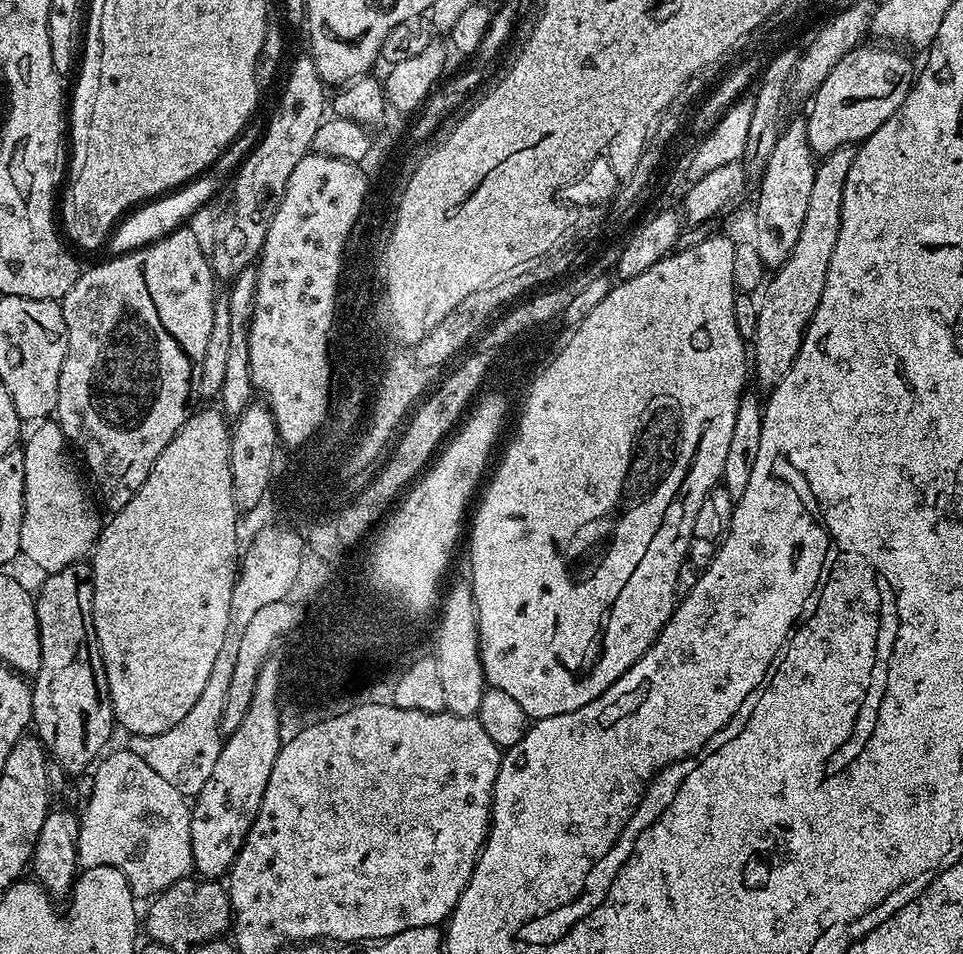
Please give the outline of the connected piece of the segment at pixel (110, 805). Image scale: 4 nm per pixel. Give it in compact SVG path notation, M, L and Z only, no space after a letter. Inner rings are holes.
M127 748L107 753L93 771L92 790L79 830L79 858L81 867L110 865L122 870L130 882L132 895L149 899L174 882L185 879L192 871L193 848L190 846L191 807L187 797L159 776L147 763Z

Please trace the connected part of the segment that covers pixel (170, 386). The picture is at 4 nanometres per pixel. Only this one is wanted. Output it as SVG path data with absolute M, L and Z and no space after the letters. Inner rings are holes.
M188 226L179 227L161 240L154 241L144 248L128 252L124 255L113 255L101 264L96 264L93 268L85 267L80 276L70 286L70 290L64 296L62 307L64 310L64 321L66 322L66 334L68 335L68 349L66 358L62 362L62 374L58 378L58 402L54 413L54 420L60 424L61 430L70 441L71 447L84 455L84 460L88 463L88 468L92 471L92 480L96 483L96 488L100 491L100 496L104 499L104 504L108 507L109 513L122 510L138 490L142 490L142 482L150 474L154 462L158 462L158 454L170 446L174 434L188 419L190 407L188 399L194 396L194 385L199 381L202 370L202 358L206 358L206 342L210 342L210 326L214 326L214 310L218 293L218 281L212 275L212 266L208 262L205 249L202 247L202 240L191 232Z

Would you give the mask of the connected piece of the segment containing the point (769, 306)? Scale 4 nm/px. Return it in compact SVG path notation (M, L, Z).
M849 146L834 150L817 163L810 203L798 242L794 242L790 258L786 258L782 267L771 273L759 293L756 310L758 326L750 344L750 360L754 365L754 380L764 390L775 388L782 378L786 378L804 341L804 331L818 310L818 302L826 286L826 270L830 270L830 257L834 255L834 246L838 242L838 226L842 222L842 190L846 190L846 174L850 174L855 157L856 148Z

